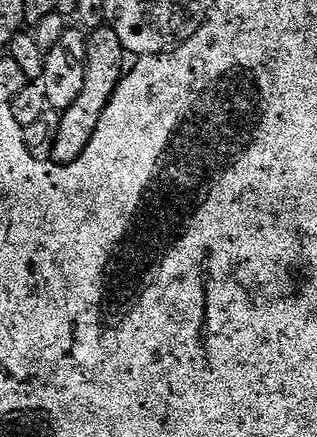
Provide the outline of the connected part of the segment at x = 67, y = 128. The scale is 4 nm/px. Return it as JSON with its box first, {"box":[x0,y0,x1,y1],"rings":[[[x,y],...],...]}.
{"box":[51,25,127,164],"rings":[[[109,25],[92,31],[88,39],[87,76],[83,80],[83,92],[79,92],[79,97],[75,99],[75,104],[71,104],[71,108],[61,111],[59,136],[55,136],[55,148],[51,155],[52,161],[58,164],[74,162],[85,151],[87,144],[91,144],[91,136],[95,136],[95,128],[99,128],[99,120],[113,98],[113,93],[117,91],[127,66],[127,51]]]}

